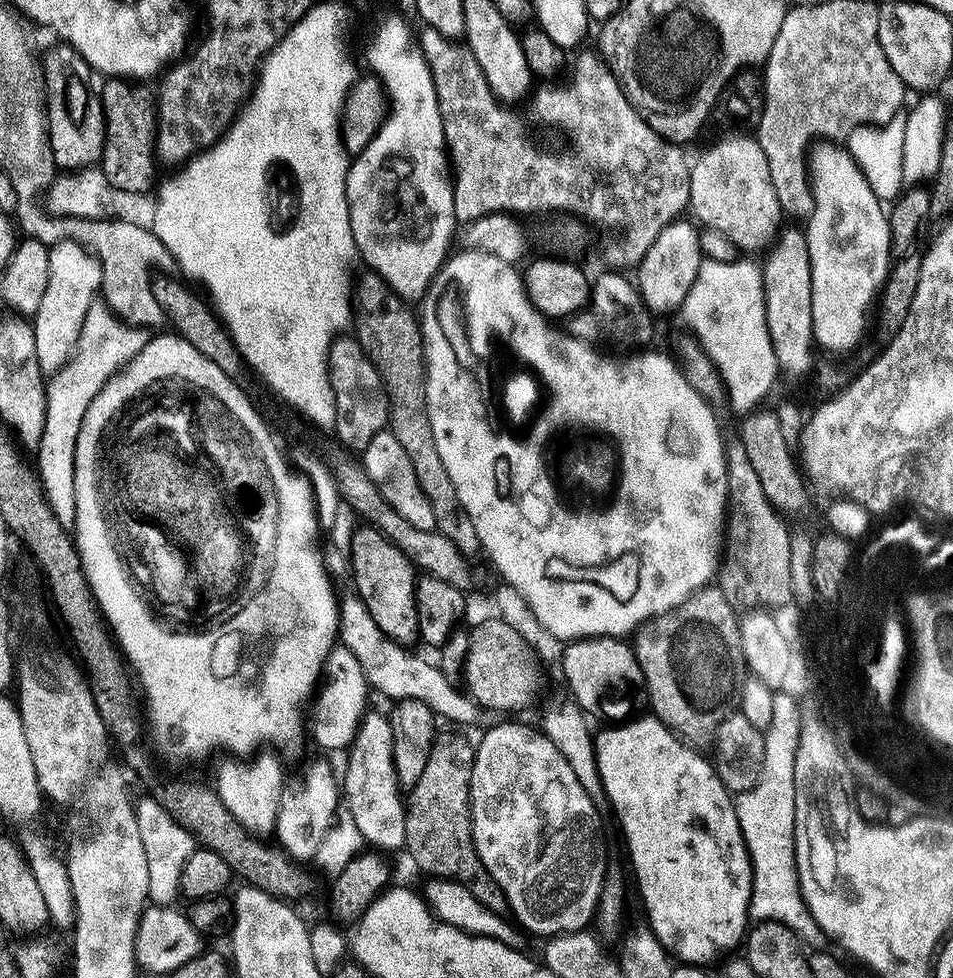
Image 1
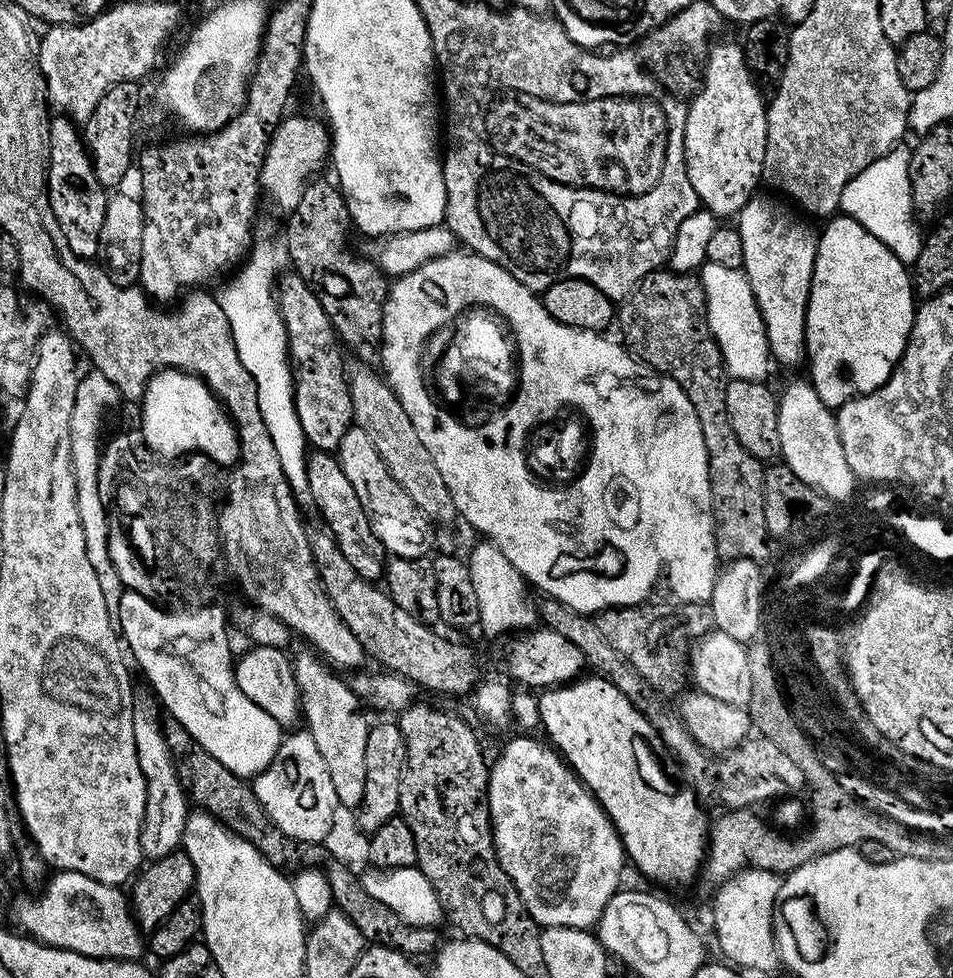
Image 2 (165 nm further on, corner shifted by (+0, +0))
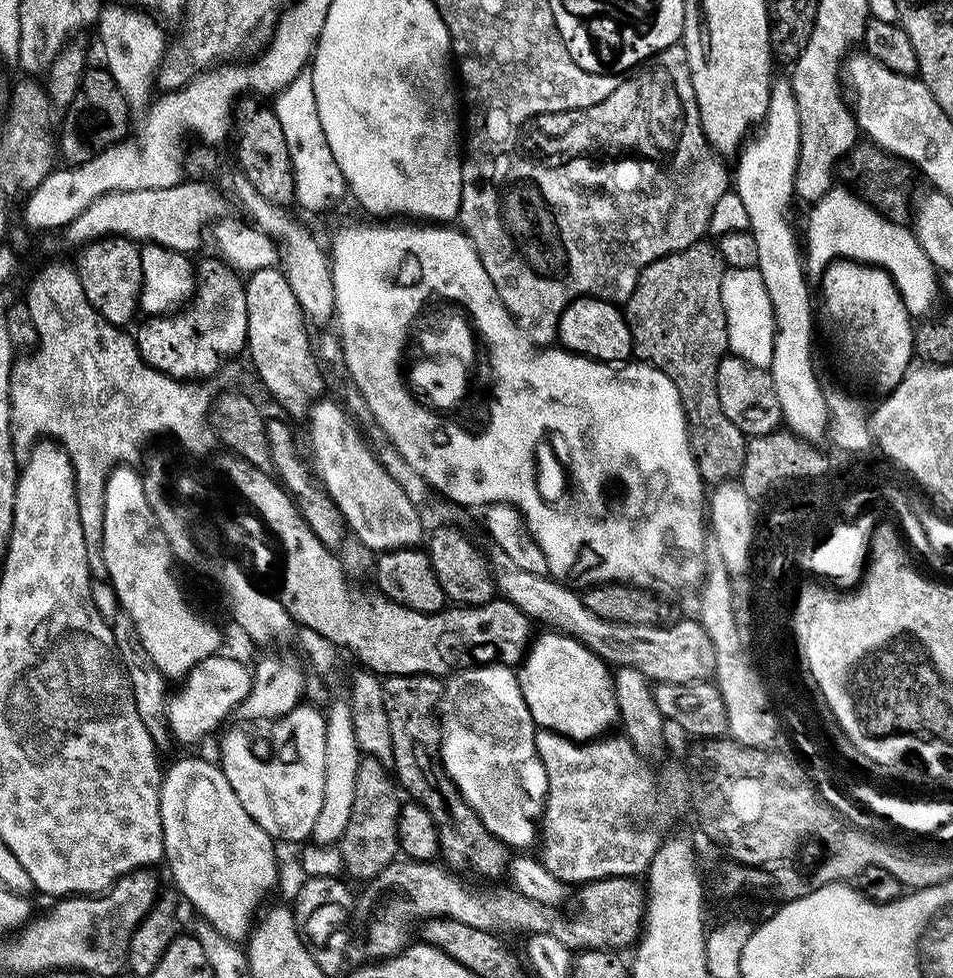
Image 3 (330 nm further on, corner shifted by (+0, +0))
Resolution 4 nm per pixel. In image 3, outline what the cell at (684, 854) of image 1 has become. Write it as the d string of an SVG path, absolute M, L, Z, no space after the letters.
M555 630L541 632L529 643L516 672L532 721L537 729L557 732L577 742L603 737L618 720L609 665L572 636Z

